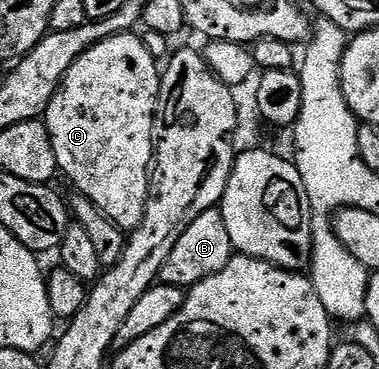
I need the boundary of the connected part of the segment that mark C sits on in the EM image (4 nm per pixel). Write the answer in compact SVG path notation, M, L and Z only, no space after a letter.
M136 32L117 33L95 43L95 47L75 59L43 118L63 177L65 173L80 196L91 199L107 219L126 231L135 230L143 223L149 202L151 166L155 161L155 114L160 96L159 61L147 51Z

